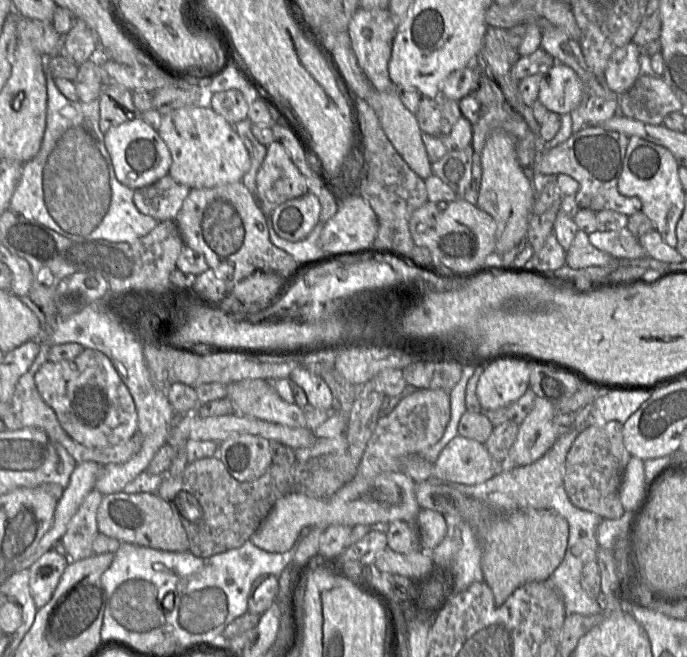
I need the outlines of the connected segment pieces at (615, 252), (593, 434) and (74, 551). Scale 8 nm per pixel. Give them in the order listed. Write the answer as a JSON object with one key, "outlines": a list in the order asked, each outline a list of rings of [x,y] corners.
{"outlines":[[[[626,227],[613,231],[596,230],[588,234],[588,239],[595,248],[616,259],[638,259],[647,255],[638,239]]],[[[618,421],[594,423],[577,435],[566,456],[564,488],[570,501],[576,507],[593,512],[602,519],[619,519],[625,512],[619,498],[619,487],[631,454],[624,446],[622,427],[623,424]]],[[[93,489],[69,521],[61,541],[70,561],[79,561],[94,554],[92,544],[99,534],[97,509],[103,496]]]]}

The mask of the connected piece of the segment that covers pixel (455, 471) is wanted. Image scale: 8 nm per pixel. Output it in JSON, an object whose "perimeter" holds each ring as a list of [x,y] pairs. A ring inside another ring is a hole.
{"perimeter":[[[455,436],[440,452],[433,464],[433,477],[465,485],[483,483],[507,468],[505,461],[493,458],[485,445]]]}

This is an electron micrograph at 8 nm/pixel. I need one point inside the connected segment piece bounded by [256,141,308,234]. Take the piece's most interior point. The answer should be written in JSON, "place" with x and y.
{"place":[278,179]}

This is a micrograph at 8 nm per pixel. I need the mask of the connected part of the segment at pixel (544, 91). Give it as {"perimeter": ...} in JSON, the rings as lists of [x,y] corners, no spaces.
{"perimeter":[[[555,61],[542,75],[537,100],[549,112],[563,115],[571,113],[587,96],[586,85],[570,67]]]}

